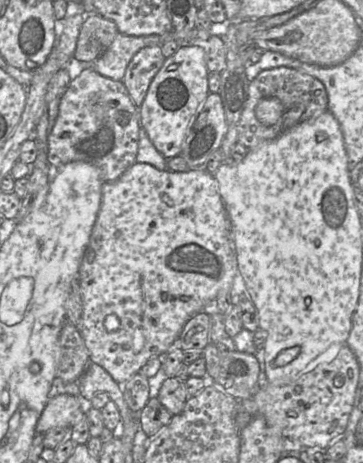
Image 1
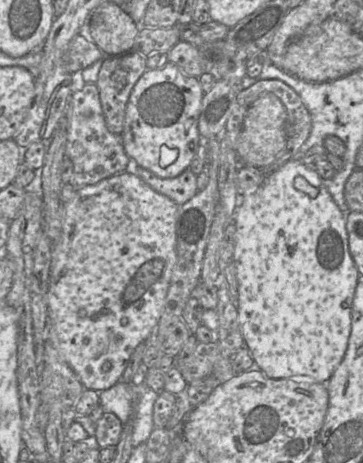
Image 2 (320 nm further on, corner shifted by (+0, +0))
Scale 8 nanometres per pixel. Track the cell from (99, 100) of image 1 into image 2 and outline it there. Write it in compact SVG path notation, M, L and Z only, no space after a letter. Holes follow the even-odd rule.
M86 83L82 89L71 94L67 109L65 110L65 117L68 120L65 155L73 163L73 174L70 183L74 187L96 184L102 179L124 172L131 167L133 163L125 152L121 135L110 132L106 126L96 84Z

